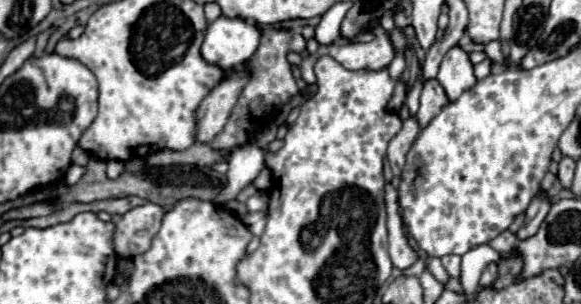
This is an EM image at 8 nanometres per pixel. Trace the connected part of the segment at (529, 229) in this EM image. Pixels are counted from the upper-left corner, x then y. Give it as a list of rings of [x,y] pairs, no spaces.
[[[539,191],[539,195],[529,203],[529,207],[525,211],[525,223],[517,231],[519,239],[527,239],[527,237],[537,233],[537,229],[543,223],[545,215],[549,213],[549,207],[551,207],[551,203],[545,199],[545,191]]]

